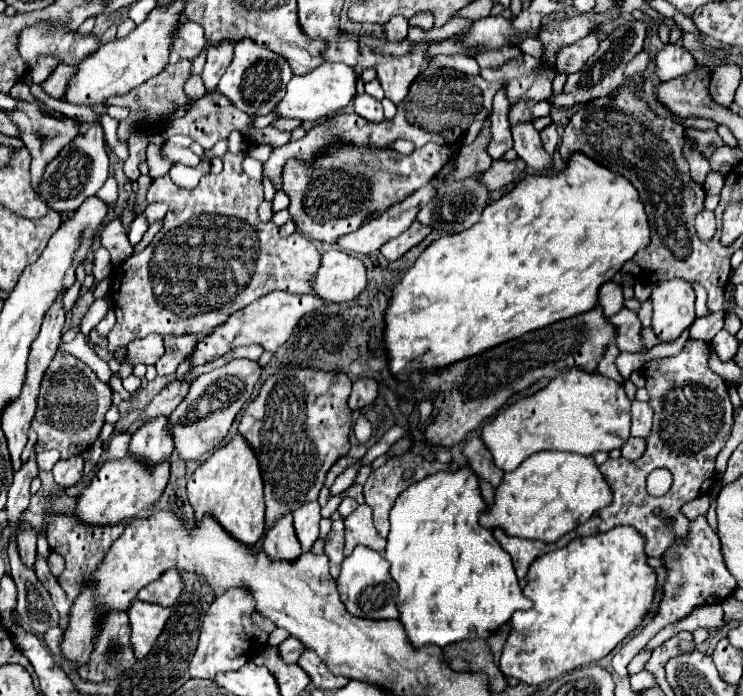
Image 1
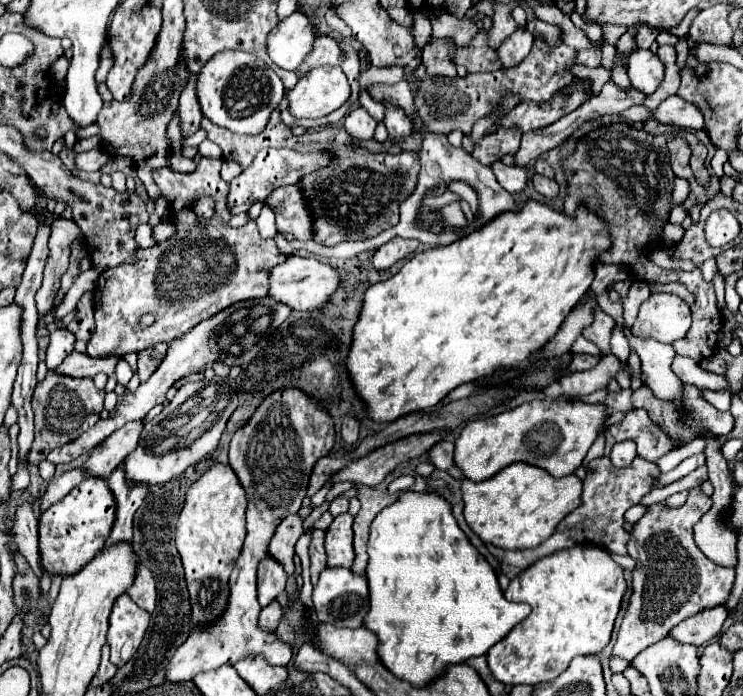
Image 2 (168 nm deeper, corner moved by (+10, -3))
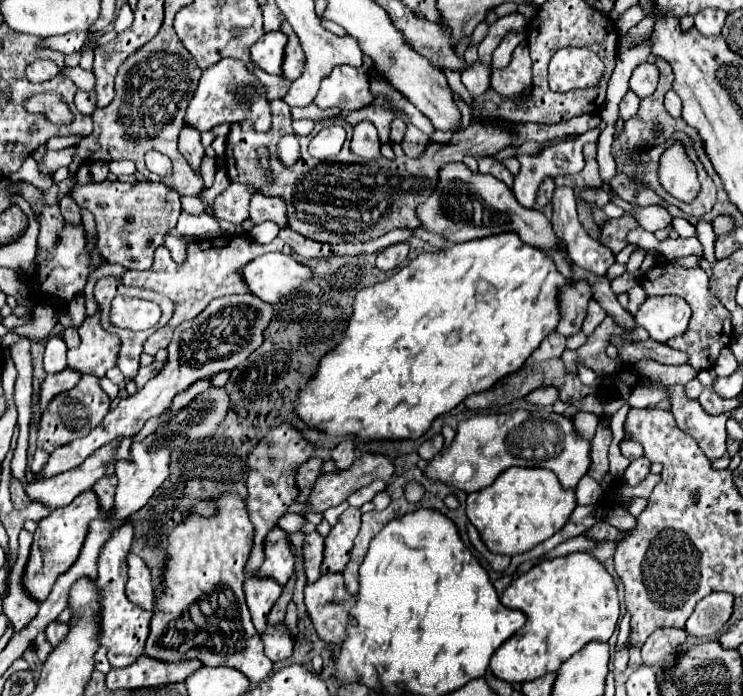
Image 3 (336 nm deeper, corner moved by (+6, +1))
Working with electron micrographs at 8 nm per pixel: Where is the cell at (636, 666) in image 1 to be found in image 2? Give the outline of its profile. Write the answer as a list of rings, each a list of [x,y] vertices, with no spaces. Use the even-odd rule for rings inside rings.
[[[723,605],[703,609],[697,615],[681,621],[677,627],[669,631],[671,639],[677,639],[679,643],[691,643],[695,647],[705,645],[709,639],[719,635],[723,623],[727,619],[727,609]]]

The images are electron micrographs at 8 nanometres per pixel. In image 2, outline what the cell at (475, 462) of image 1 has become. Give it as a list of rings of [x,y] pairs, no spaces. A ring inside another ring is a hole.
[[[441,441],[437,443],[431,451],[429,451],[429,457],[431,457],[431,463],[441,469],[441,471],[449,471],[451,467],[455,467],[455,459],[453,459],[453,449],[455,445],[451,441]]]

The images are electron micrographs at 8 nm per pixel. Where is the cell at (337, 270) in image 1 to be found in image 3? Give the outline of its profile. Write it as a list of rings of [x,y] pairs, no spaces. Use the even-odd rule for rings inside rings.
[[[265,253],[265,255],[249,261],[245,267],[241,267],[241,277],[245,279],[245,283],[253,295],[257,295],[261,301],[265,301],[269,305],[274,305],[281,299],[293,295],[295,289],[301,289],[301,285],[311,277],[311,269],[293,261],[291,255]]]

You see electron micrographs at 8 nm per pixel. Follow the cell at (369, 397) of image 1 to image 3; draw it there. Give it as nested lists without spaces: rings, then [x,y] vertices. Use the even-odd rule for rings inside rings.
[[[343,439],[331,453],[331,459],[335,463],[335,471],[349,469],[355,461],[355,443],[351,439]]]

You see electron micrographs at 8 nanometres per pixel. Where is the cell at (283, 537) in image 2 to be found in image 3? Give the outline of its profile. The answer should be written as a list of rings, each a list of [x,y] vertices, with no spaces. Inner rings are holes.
[[[275,527],[269,531],[269,535],[263,541],[263,551],[265,551],[265,561],[257,569],[253,577],[265,577],[273,579],[279,585],[287,583],[287,579],[293,575],[293,553],[289,549],[289,543],[285,539],[285,531]]]

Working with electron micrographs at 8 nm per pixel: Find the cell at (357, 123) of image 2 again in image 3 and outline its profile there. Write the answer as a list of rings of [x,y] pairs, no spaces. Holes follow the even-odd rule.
[[[361,121],[353,129],[353,139],[351,139],[351,151],[359,155],[361,159],[381,159],[379,151],[381,143],[377,137],[377,129],[369,121]]]

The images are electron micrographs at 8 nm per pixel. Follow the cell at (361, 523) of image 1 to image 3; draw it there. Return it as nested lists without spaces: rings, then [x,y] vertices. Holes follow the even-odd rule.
[[[349,507],[325,537],[325,551],[323,551],[323,565],[321,573],[339,573],[343,571],[345,563],[349,561],[349,553],[353,547],[353,539],[357,537],[361,527],[361,511]]]

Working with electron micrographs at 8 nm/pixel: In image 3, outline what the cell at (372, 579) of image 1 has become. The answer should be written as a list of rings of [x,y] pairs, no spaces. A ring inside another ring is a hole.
[[[327,573],[321,575],[315,583],[305,585],[305,609],[317,631],[317,635],[327,643],[341,643],[345,639],[345,627],[349,625],[349,609],[355,605],[355,597],[345,591],[343,575]]]

